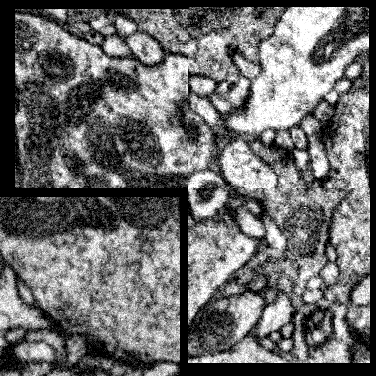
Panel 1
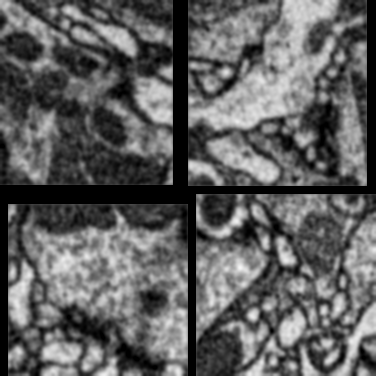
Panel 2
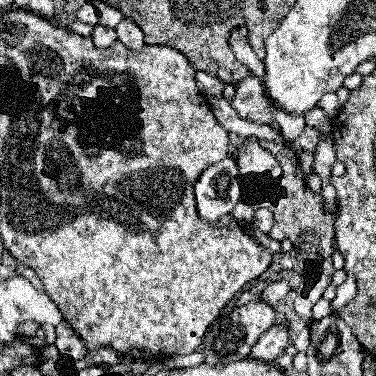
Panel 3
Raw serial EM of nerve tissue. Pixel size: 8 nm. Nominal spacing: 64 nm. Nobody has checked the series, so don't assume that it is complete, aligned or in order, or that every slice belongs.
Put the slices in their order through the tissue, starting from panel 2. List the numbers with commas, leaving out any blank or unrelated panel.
2, 1, 3

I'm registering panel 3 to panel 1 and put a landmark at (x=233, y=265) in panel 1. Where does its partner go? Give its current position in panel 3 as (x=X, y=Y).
(x=239, y=278)

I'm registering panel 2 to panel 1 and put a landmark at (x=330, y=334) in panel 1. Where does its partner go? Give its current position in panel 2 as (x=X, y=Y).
(x=342, y=362)

